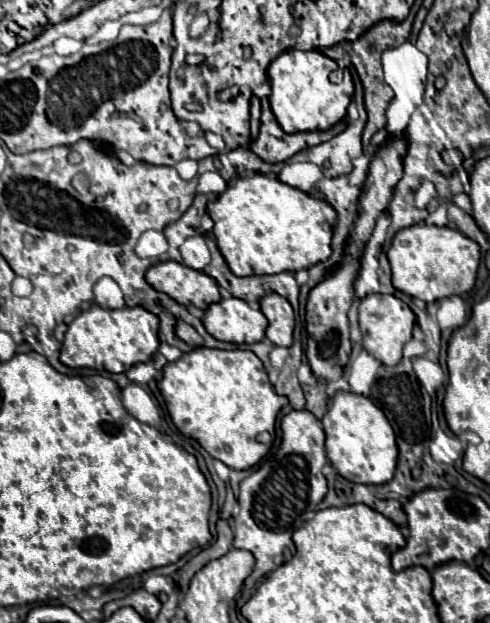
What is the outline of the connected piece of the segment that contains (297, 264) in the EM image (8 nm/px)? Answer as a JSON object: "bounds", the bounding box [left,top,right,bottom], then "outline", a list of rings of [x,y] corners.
{"bounds":[208,173,336,277],"outline":[[[252,173],[236,179],[218,195],[216,201],[208,203],[208,215],[214,221],[214,239],[216,245],[226,259],[230,271],[238,277],[248,275],[274,275],[284,271],[300,271],[310,269],[312,265],[326,261],[332,253],[330,241],[332,241],[332,225],[336,219],[336,211],[320,199],[310,197],[308,193],[294,189],[282,181],[278,181],[274,175],[264,173]]]}

